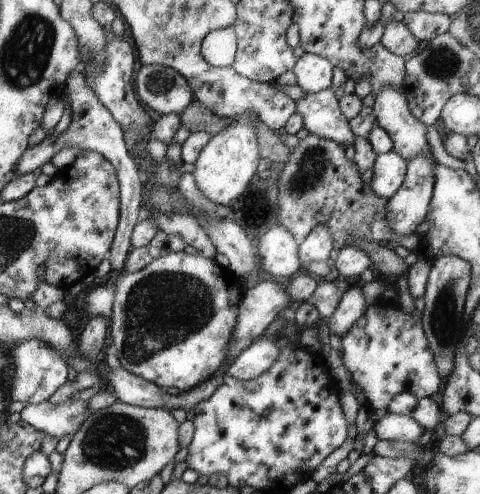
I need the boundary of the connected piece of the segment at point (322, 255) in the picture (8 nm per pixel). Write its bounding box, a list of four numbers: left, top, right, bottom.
[298,224,334,268]

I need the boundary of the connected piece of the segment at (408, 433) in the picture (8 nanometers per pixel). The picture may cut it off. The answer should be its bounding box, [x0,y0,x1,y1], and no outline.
[372,413,424,442]

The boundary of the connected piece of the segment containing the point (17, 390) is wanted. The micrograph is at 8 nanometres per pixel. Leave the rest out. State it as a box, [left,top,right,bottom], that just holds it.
[9,338,70,405]

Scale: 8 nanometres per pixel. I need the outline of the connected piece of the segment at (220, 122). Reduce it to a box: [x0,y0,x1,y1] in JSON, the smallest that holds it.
[180,100,234,136]

